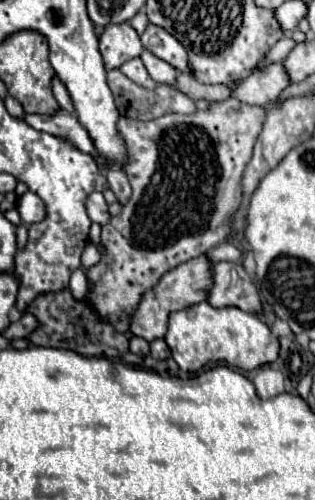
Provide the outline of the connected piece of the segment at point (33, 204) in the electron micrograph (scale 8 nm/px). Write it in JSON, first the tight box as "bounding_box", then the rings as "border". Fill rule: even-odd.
{"bounding_box":[18,191,46,223],"border":[[[26,191],[20,199],[18,199],[18,213],[22,217],[24,223],[38,223],[44,219],[46,215],[46,209],[44,209],[44,203],[40,201],[40,197],[32,191]]]}

